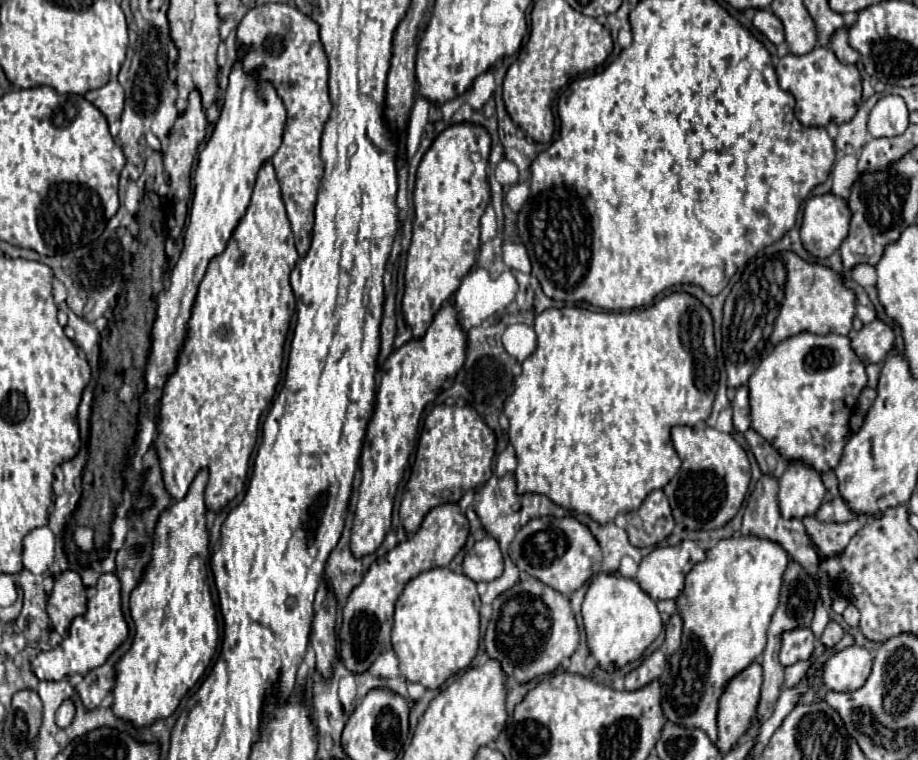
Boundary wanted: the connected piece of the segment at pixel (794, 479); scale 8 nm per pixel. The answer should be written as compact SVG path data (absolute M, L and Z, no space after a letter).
M791 463L779 479L777 499L785 519L815 515L823 503L823 497L825 487L821 483L821 475L803 463Z

